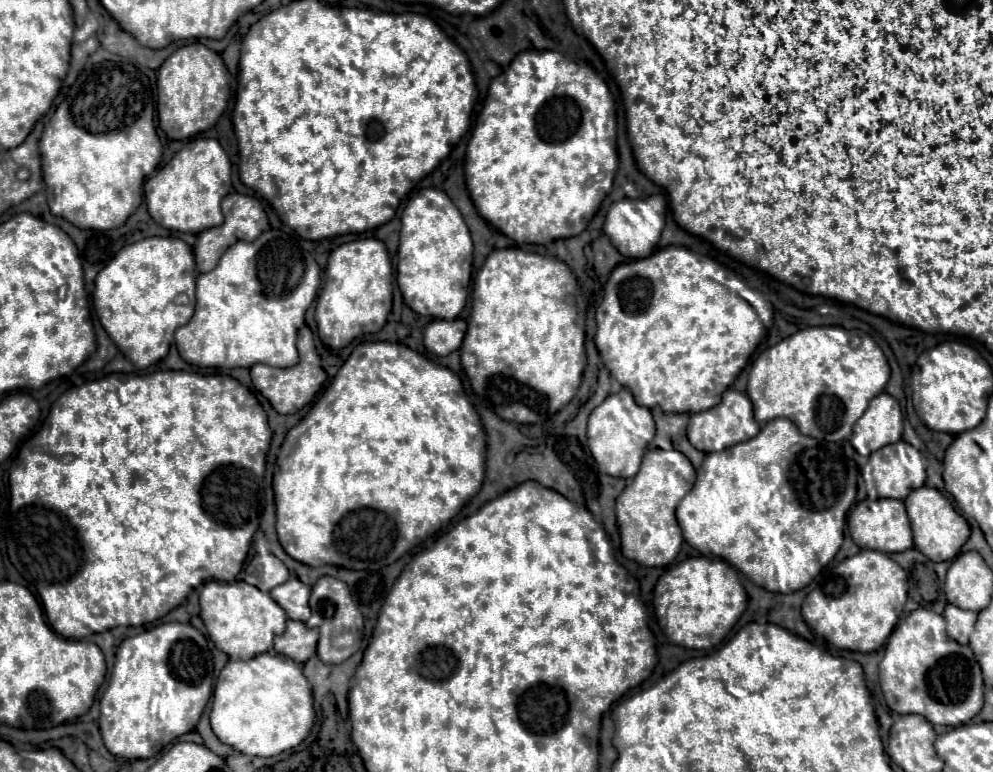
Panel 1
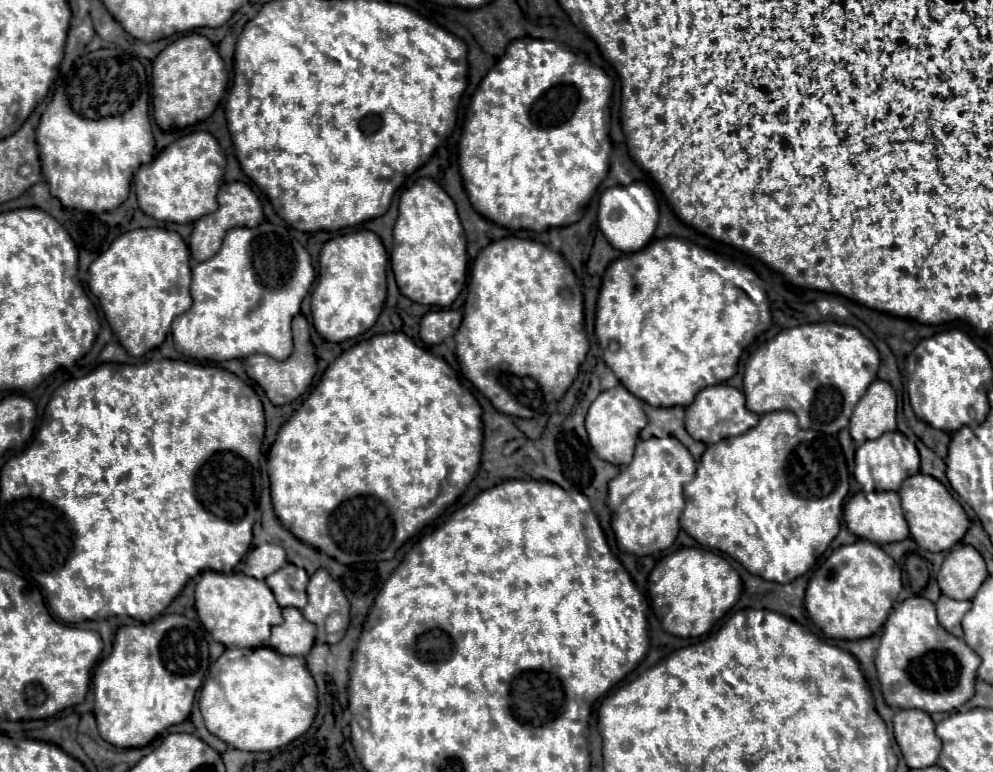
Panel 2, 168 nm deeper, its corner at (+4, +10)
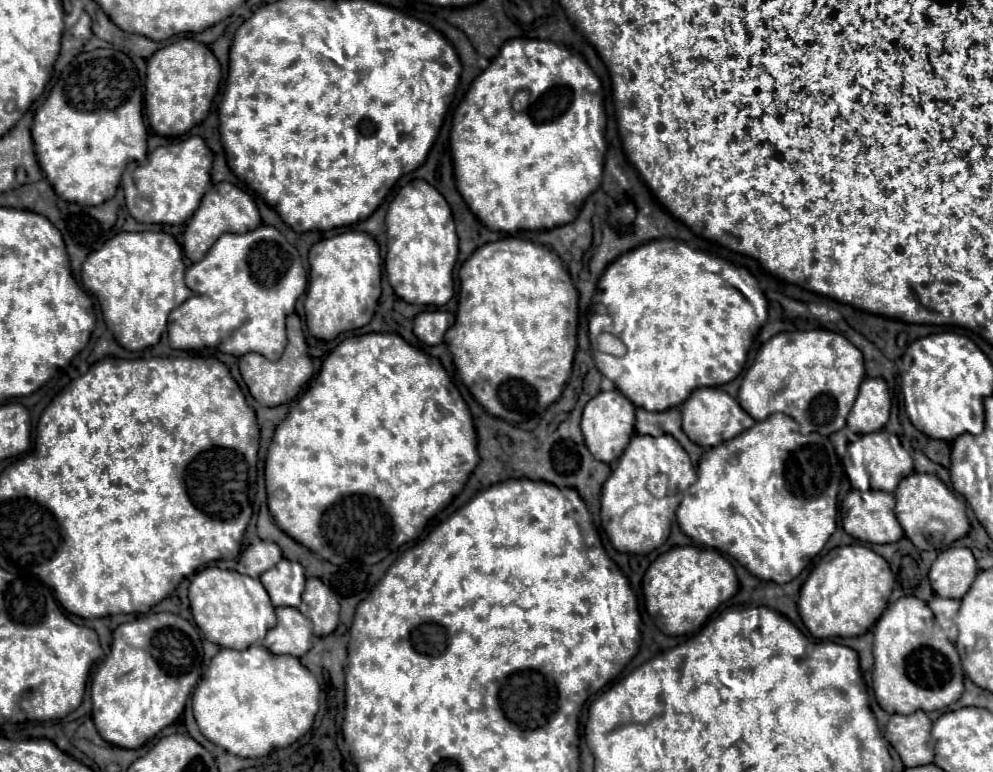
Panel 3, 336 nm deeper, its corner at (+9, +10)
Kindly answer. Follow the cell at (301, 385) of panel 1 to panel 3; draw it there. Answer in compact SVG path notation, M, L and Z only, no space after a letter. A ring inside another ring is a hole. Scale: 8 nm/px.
M290 314L286 318L286 330L288 330L288 346L278 362L270 362L260 354L246 354L240 358L240 374L242 374L244 382L248 384L248 390L254 396L254 400L258 400L262 406L286 404L300 392L304 382L308 382L312 376L312 362L308 360L308 354L306 354L308 346L306 346L304 334L302 334L300 318L296 314Z

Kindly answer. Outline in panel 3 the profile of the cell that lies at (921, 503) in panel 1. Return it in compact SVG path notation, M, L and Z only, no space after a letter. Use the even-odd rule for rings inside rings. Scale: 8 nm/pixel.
M910 474L894 492L896 496L896 516L900 526L904 528L906 538L918 548L918 550L942 550L954 540L966 536L970 522L966 516L966 504L960 502L942 480L938 480L934 474Z

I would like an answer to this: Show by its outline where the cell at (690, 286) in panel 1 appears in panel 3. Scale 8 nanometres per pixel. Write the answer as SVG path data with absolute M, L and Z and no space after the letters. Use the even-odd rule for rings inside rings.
M657 239L652 242L646 242L626 254L622 254L620 258L616 258L608 268L606 272L600 276L598 280L598 288L596 288L596 294L592 298L592 304L590 304L589 314L589 340L592 348L592 356L594 356L594 362L598 366L598 370L616 384L616 388L626 394L626 398L630 398L630 402L634 402L634 406L640 406L640 408L646 408L650 412L662 412L662 410L668 410L668 408L674 408L674 406L680 406L692 390L696 388L702 388L702 386L722 386L730 380L734 380L744 362L746 362L746 354L748 354L748 348L752 346L752 340L754 336L758 334L762 326L765 324L768 317L768 302L759 288L756 278L744 267L735 265L725 259L722 259L713 254L709 254L699 249L689 247L686 243L676 241L672 239Z

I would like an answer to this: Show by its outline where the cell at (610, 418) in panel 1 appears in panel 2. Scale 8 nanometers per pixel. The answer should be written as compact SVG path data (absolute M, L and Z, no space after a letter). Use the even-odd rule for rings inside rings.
M615 386L611 390L605 390L595 398L595 402L589 406L585 428L589 434L589 442L599 458L615 464L615 466L627 466L633 458L633 450L639 438L639 432L645 428L647 418L641 408L641 400L633 396L625 386Z

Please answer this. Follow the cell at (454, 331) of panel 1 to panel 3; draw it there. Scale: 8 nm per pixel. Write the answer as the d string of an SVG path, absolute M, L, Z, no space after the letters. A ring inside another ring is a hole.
M428 310L420 312L414 318L414 334L424 344L440 344L444 340L446 330L454 324L454 314L446 310Z

